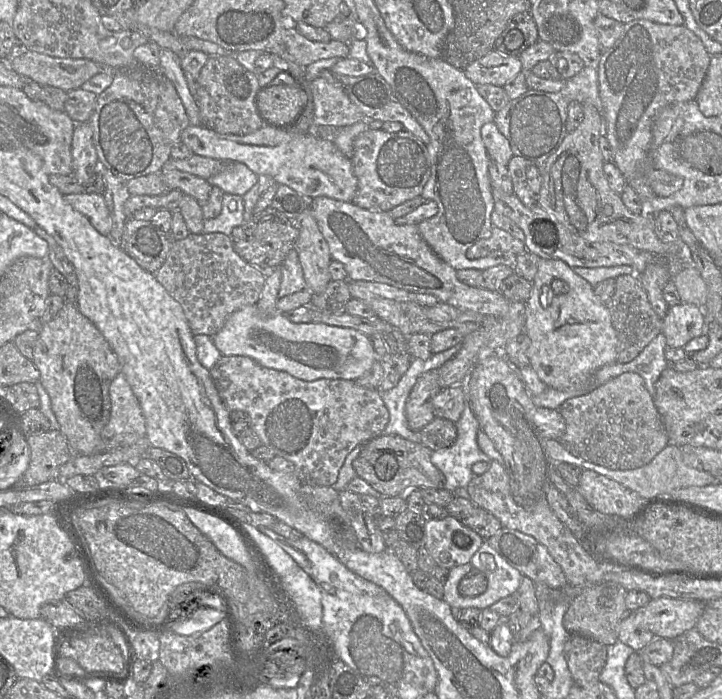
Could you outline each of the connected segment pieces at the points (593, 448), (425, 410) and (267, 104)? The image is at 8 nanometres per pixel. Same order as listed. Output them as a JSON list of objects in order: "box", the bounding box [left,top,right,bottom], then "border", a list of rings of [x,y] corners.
[{"box":[558,372,669,470],"border":[[[635,372],[622,373],[584,395],[567,399],[560,406],[559,412],[564,418],[566,424],[564,434],[558,439],[561,445],[573,456],[593,464],[603,466],[610,470],[633,470],[645,466],[650,463],[652,459],[669,444],[668,435],[660,414],[655,407],[653,396],[646,389],[643,378]]]},{"box":[405,369,440,431],"border":[[[438,369],[427,371],[417,378],[405,406],[411,430],[420,431],[435,418],[433,399],[440,391]]]},{"box":[256,85,304,126],"border":[[[268,85],[256,96],[259,114],[266,124],[284,126],[303,110],[304,91],[295,85]]]}]

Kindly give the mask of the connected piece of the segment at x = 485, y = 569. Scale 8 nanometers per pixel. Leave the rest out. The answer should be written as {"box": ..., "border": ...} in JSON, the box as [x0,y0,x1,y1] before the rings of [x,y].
{"box":[444,541,523,608],"border":[[[484,541],[472,556],[472,568],[481,571],[487,578],[487,589],[483,596],[471,598],[459,597],[455,593],[455,600],[444,600],[451,608],[489,608],[498,600],[512,595],[520,586],[523,575],[509,565],[489,544]]]}

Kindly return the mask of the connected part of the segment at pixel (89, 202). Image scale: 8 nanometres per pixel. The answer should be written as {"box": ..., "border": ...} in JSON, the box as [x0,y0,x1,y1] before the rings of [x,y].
{"box":[64,193,112,236],"border":[[[88,193],[64,196],[75,210],[85,215],[92,226],[102,235],[109,236],[112,229],[112,218],[106,205],[104,194]]]}

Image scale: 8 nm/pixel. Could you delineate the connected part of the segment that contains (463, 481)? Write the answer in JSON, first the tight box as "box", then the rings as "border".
{"box":[431,402,492,492],"border":[[[470,402],[465,407],[460,419],[455,422],[457,438],[449,448],[432,452],[431,462],[444,475],[444,488],[454,492],[459,488],[467,488],[474,477],[472,466],[477,462],[492,461],[478,446],[477,433],[480,429]]]}

